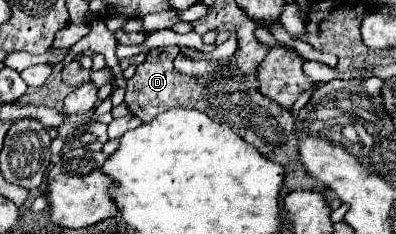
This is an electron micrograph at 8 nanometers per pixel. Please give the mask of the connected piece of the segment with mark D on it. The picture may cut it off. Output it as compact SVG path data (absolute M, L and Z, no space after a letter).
M169 45L169 47L157 47L151 49L145 57L145 61L135 69L135 75L127 81L125 87L125 105L133 115L149 123L155 119L155 115L179 105L179 107L191 107L207 113L213 121L227 123L231 129L243 129L241 137L261 149L261 153L271 159L271 161L289 161L285 165L287 177L285 185L293 191L299 189L317 189L323 191L323 183L311 179L307 171L303 169L299 161L299 143L295 135L295 117L291 111L281 107L279 103L271 101L269 97L261 95L261 91L255 91L255 87L231 87L231 59L219 61L219 67L213 73L207 73L203 77L191 77L181 75L175 67L173 61L179 55L181 47L179 45Z

